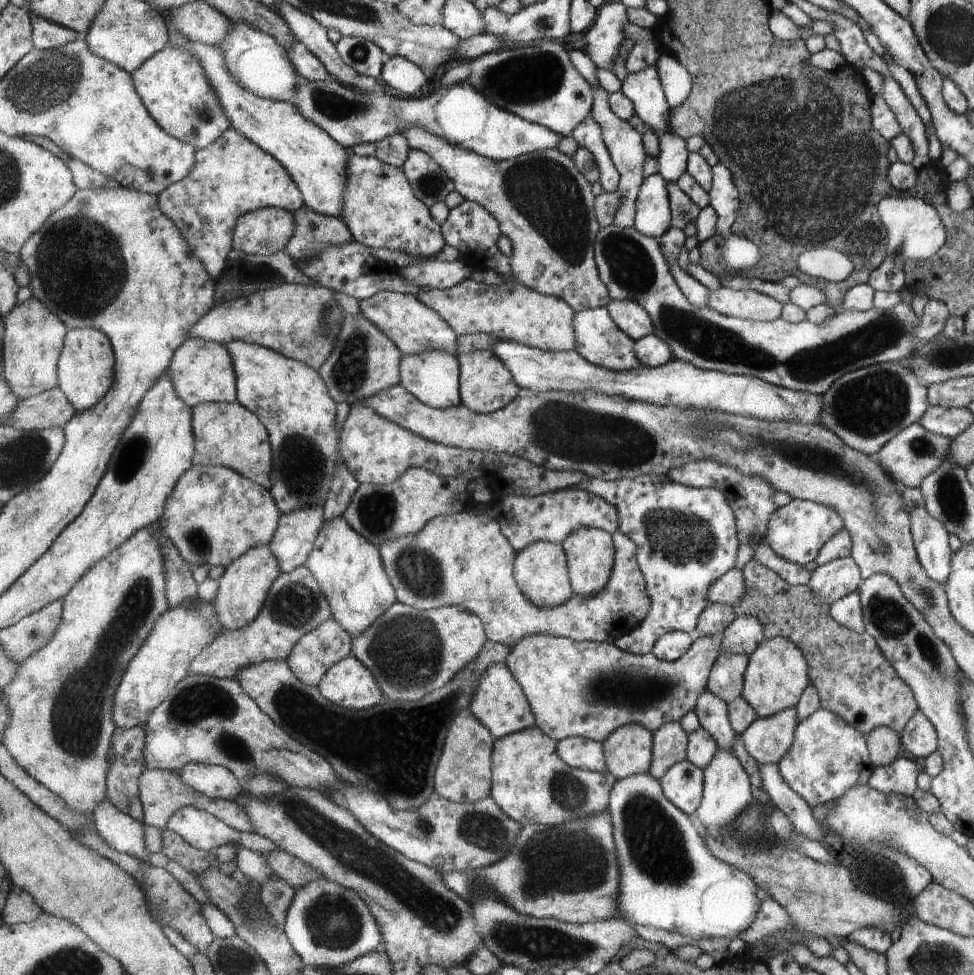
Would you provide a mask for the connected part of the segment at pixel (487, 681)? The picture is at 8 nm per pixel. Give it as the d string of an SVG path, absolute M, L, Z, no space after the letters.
M495 663L486 670L469 710L494 734L496 739L536 725L536 714L526 691L505 663Z

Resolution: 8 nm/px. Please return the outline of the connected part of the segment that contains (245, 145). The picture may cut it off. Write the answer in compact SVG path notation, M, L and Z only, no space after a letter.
M233 127L218 141L197 150L196 158L191 174L158 195L158 203L194 248L210 277L218 282L227 270L239 218L269 207L295 213L306 202L284 164Z

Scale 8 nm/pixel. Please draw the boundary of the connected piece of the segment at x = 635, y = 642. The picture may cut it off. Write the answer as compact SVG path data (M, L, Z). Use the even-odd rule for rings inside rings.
M641 474L635 478L620 478L614 481L588 478L577 486L587 489L618 508L621 515L620 531L638 546L638 563L642 567L651 597L652 607L647 618L631 632L619 637L614 643L621 650L636 655L653 653L657 641L671 631L693 634L698 617L706 608L706 594L710 584L737 564L738 545L735 521L722 492L713 487L692 487L674 481L669 475Z

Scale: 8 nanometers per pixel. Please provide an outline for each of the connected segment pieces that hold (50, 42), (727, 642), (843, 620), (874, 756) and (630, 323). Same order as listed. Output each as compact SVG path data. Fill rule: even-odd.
M29 10L34 26L34 45L41 50L59 48L68 42L82 37L77 31L71 30L59 23L40 17Z
M738 615L722 630L721 650L748 655L763 639L763 629L753 615Z
M856 590L830 603L828 613L837 624L855 631L857 634L861 634L865 630L861 616L861 603Z
M878 726L870 730L864 741L873 768L887 766L903 753L899 734L886 726Z
M612 299L608 309L611 318L618 323L619 328L635 342L638 342L643 337L657 333L657 328L647 309L638 302L631 299L624 301Z

